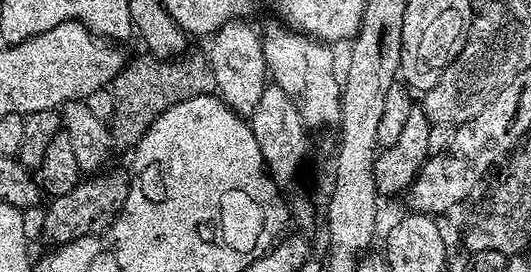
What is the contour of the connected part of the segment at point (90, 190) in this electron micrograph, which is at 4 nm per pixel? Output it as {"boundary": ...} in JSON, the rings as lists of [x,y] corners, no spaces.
{"boundary":[[[111,169],[81,180],[80,184],[66,191],[66,195],[58,195],[47,202],[49,205],[44,209],[44,237],[47,240],[63,243],[69,239],[86,237],[89,233],[100,232],[116,220],[116,214],[123,207],[128,194],[130,177],[120,169]]]}

